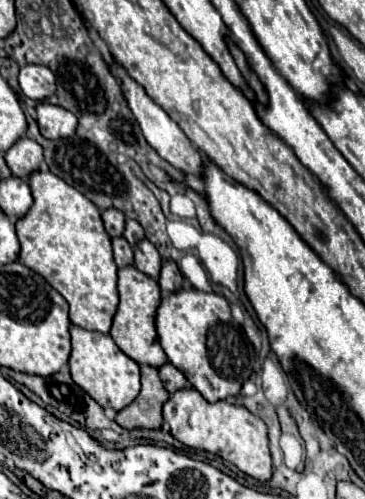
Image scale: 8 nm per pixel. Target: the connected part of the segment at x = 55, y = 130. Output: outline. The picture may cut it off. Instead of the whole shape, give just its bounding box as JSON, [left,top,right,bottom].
[35,102,77,140]

